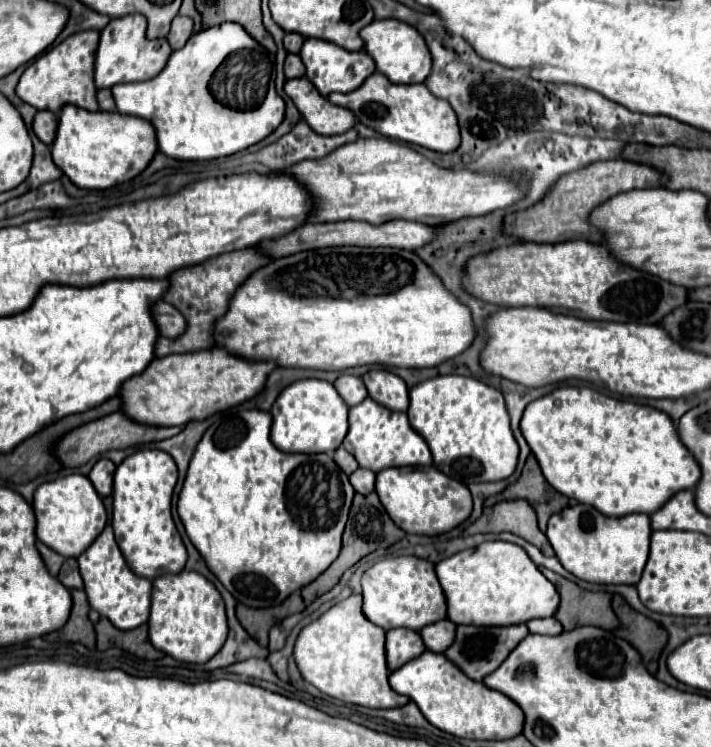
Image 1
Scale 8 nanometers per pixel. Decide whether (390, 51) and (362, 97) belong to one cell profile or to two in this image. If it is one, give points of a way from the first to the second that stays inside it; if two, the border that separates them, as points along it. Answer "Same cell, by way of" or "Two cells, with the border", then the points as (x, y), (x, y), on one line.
Two cells, with the border (376, 71), (380, 72), (381, 74), (384, 74), (391, 82), (393, 82), (393, 84), (407, 85), (414, 83), (424, 83)

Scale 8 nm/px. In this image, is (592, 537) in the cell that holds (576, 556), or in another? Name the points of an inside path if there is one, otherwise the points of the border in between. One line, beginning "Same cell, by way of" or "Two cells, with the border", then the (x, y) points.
Same cell, by way of (586, 558)

